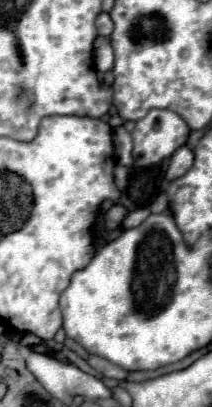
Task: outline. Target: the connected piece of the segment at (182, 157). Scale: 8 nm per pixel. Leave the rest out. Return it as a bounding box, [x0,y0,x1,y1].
[167,147,193,181]

